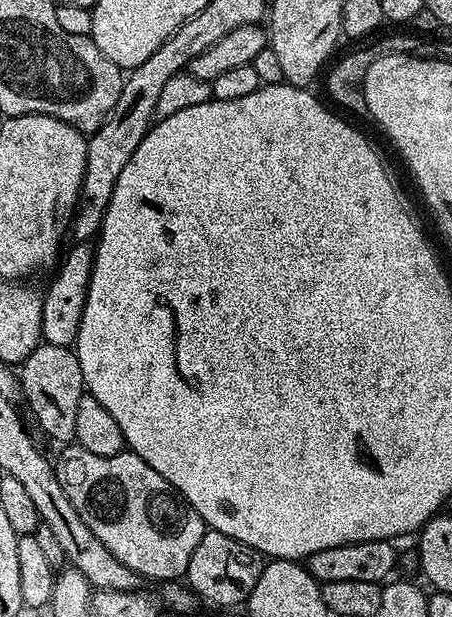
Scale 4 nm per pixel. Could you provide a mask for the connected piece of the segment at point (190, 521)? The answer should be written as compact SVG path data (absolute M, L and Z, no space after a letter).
M76 443L66 444L62 449L65 450L61 458L55 461L57 478L83 523L95 531L95 535L128 569L142 575L150 573L157 583L173 583L184 578L189 571L191 555L195 555L195 547L199 547L199 539L203 539L207 526L203 518L185 504L184 497L167 483L167 479L163 479L159 471L155 471L139 454L132 451L104 457L91 455L91 451Z

